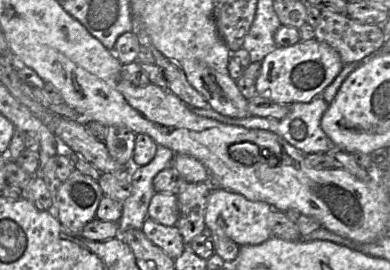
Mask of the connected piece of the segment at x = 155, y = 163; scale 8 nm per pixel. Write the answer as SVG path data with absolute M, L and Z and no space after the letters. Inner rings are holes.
M158 145L151 162L130 169L131 194L123 202L122 216L117 222L118 235L130 229L142 229L148 218L148 206L155 194L153 179L160 171L170 167L174 155L169 148Z

